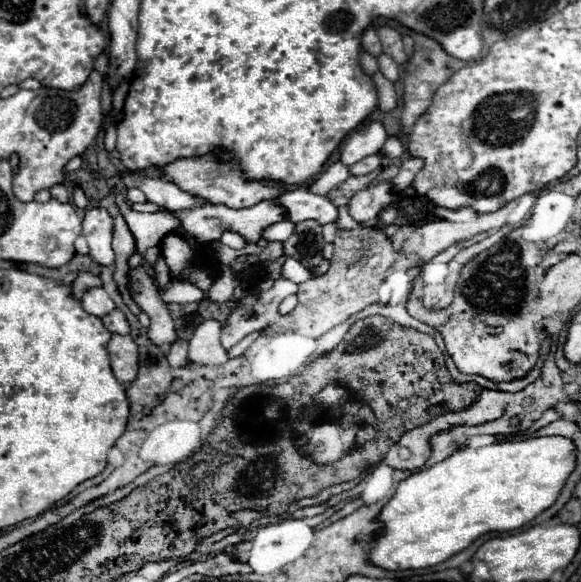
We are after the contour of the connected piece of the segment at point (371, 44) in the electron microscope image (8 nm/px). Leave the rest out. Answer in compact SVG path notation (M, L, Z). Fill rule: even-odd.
M368 28L368 30L364 32L364 36L362 36L362 48L364 48L368 54L372 54L374 58L378 58L378 56L382 54L382 44L380 44L378 34L376 34L374 28Z

